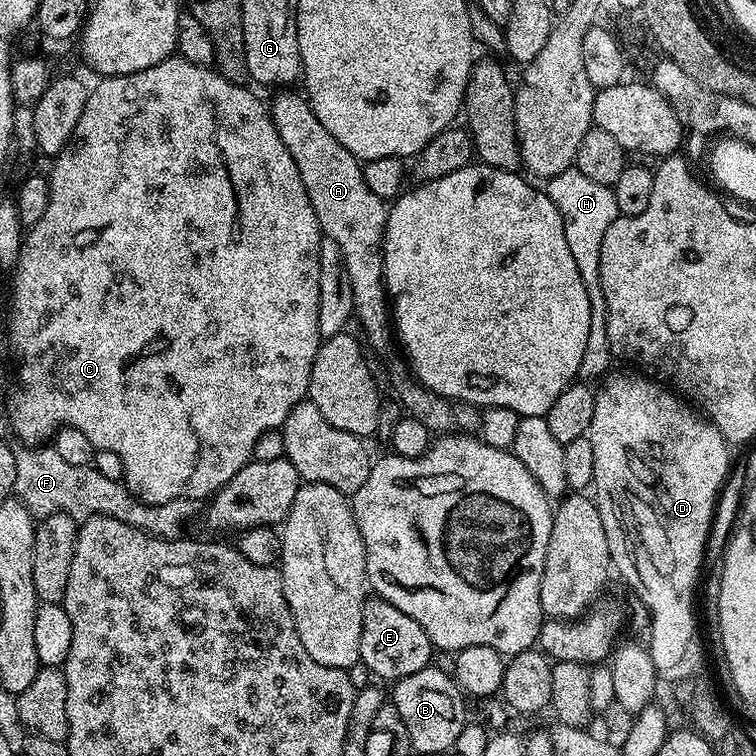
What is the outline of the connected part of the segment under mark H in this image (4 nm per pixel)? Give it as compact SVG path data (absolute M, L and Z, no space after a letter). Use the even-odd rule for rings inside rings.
M574 166L551 177L547 184L547 194L554 206L558 206L558 214L562 214L562 226L566 230L570 254L578 265L578 274L582 274L582 282L586 282L586 298L590 298L590 334L586 338L582 363L578 366L578 377L583 383L592 386L603 381L613 371L614 357L610 350L610 338L606 335L606 298L602 294L602 278L598 278L598 262L602 258L602 238L606 230L610 230L610 222L614 222L620 215L618 202L611 188L586 178L586 174Z

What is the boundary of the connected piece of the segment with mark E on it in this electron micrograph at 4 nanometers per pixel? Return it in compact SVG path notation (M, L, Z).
M368 598L362 610L362 632L360 646L361 665L365 665L376 676L387 682L395 682L410 674L418 674L418 670L429 667L433 663L434 649L426 630L410 618L410 614L402 614L398 606L390 606L390 602L379 598Z

